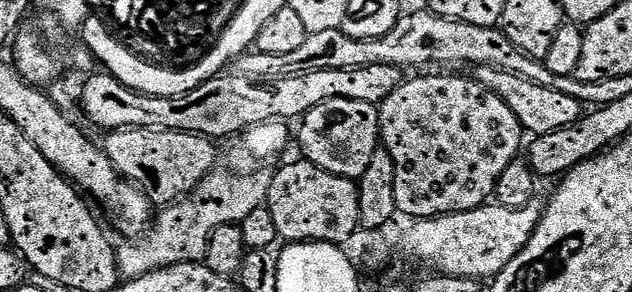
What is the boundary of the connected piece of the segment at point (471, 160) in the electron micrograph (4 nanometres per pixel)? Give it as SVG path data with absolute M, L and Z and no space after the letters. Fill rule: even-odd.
M430 74L427 78L414 78L403 81L390 95L378 106L378 129L380 131L380 142L384 149L392 156L392 164L396 168L396 204L398 214L407 214L410 220L421 220L424 218L436 218L440 214L455 214L461 210L475 210L478 206L487 205L488 199L493 195L500 180L500 172L512 164L512 160L519 157L522 146L524 131L522 125L516 120L512 108L500 100L488 88L484 88L473 77L449 78L446 74Z

